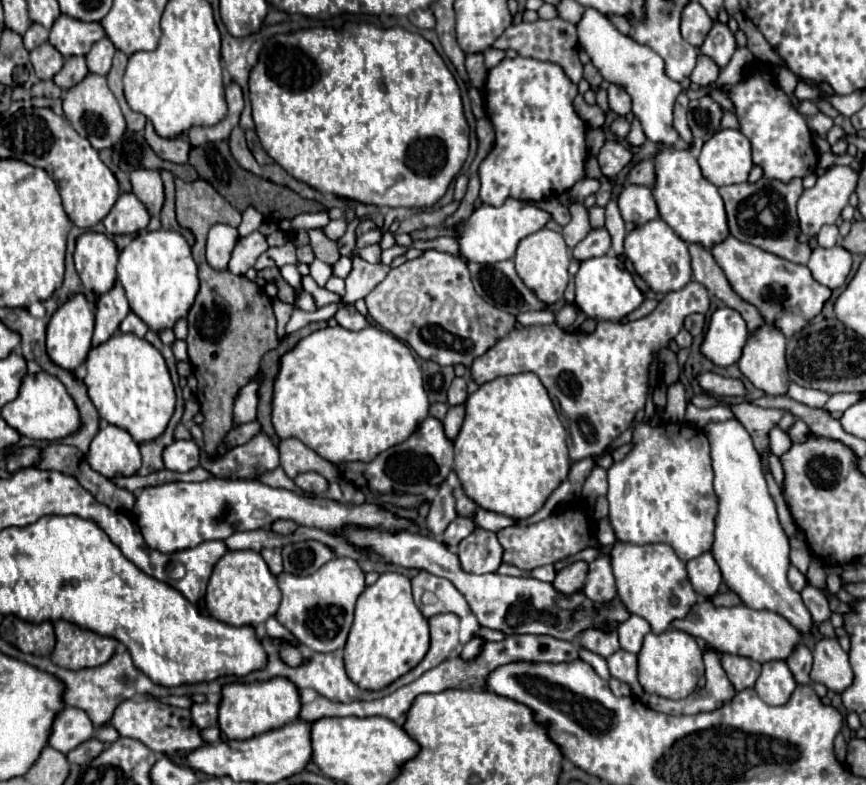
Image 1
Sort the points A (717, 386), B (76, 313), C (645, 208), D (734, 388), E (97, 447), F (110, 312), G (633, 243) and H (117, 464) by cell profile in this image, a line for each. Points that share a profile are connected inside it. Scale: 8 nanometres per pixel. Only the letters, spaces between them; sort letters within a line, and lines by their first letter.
A D
B
C
E H
F
G

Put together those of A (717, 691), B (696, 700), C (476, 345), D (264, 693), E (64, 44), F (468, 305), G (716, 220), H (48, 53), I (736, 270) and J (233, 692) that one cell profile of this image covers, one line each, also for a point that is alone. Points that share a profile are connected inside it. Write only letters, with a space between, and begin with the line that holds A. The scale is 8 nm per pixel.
A B
C F
D J
E
G
H
I

